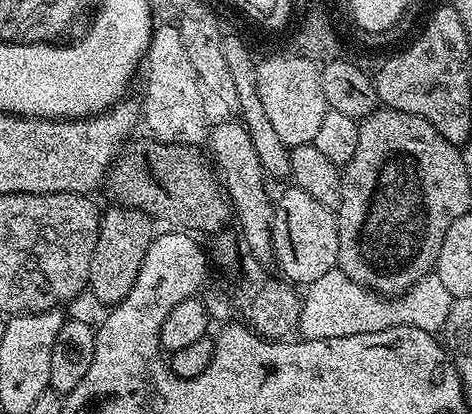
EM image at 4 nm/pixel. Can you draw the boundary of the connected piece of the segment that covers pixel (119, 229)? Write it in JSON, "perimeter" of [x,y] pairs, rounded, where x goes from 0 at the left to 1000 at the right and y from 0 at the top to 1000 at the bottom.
{"perimeter":[[[242,490],[235,505],[214,517],[210,568],[203,577],[201,614],[195,616],[193,659],[186,708],[222,742],[239,742],[280,703],[280,684],[288,684],[288,664],[297,664],[297,645],[305,635],[305,616],[314,616],[314,597],[331,570],[328,527],[288,510],[280,500]]]}

